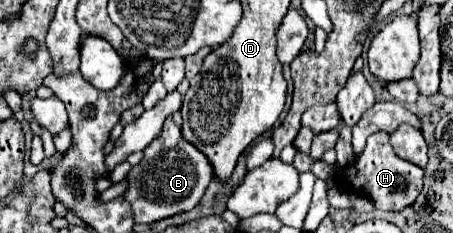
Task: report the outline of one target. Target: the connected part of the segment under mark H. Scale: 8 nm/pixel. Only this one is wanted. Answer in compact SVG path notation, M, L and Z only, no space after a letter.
M373 133L367 139L363 153L357 155L355 163L349 169L341 171L341 175L337 173L337 179L341 179L343 185L347 185L347 189L351 189L353 193L365 195L367 199L371 199L375 209L379 209L379 211L405 209L419 197L419 193L423 189L423 169L405 159L399 159L393 153L393 147L389 145L387 133Z

